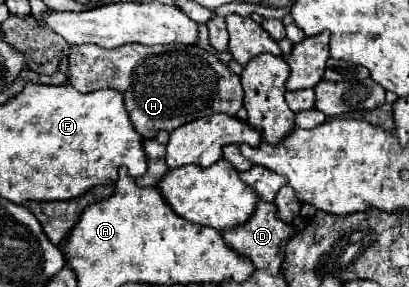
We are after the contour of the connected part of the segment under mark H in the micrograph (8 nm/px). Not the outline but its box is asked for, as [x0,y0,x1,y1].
[68,43,244,139]

